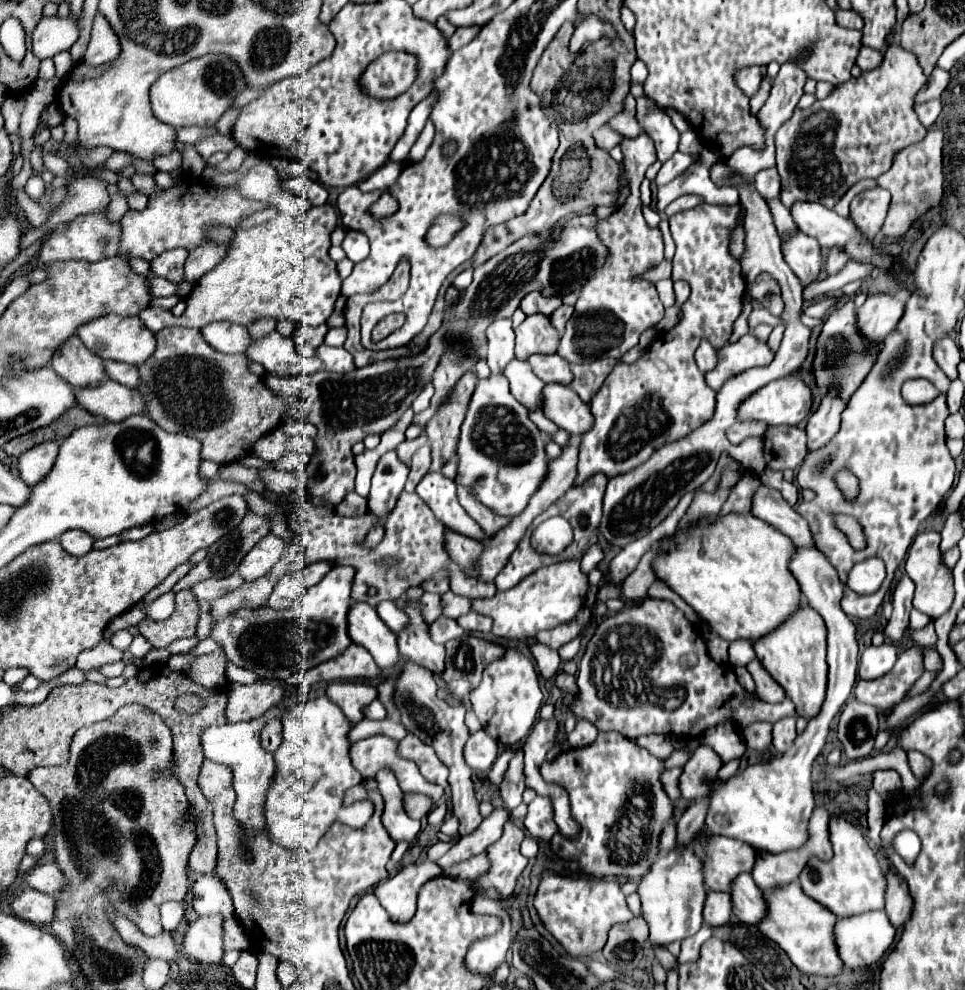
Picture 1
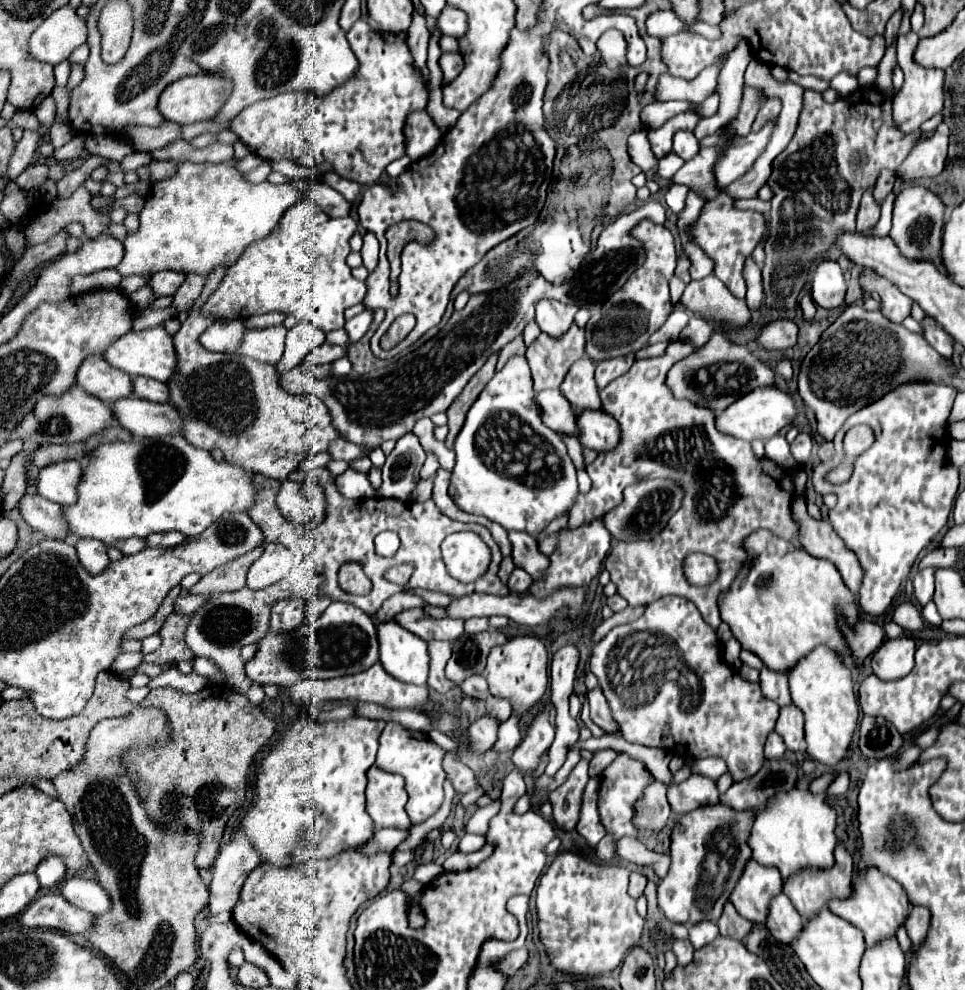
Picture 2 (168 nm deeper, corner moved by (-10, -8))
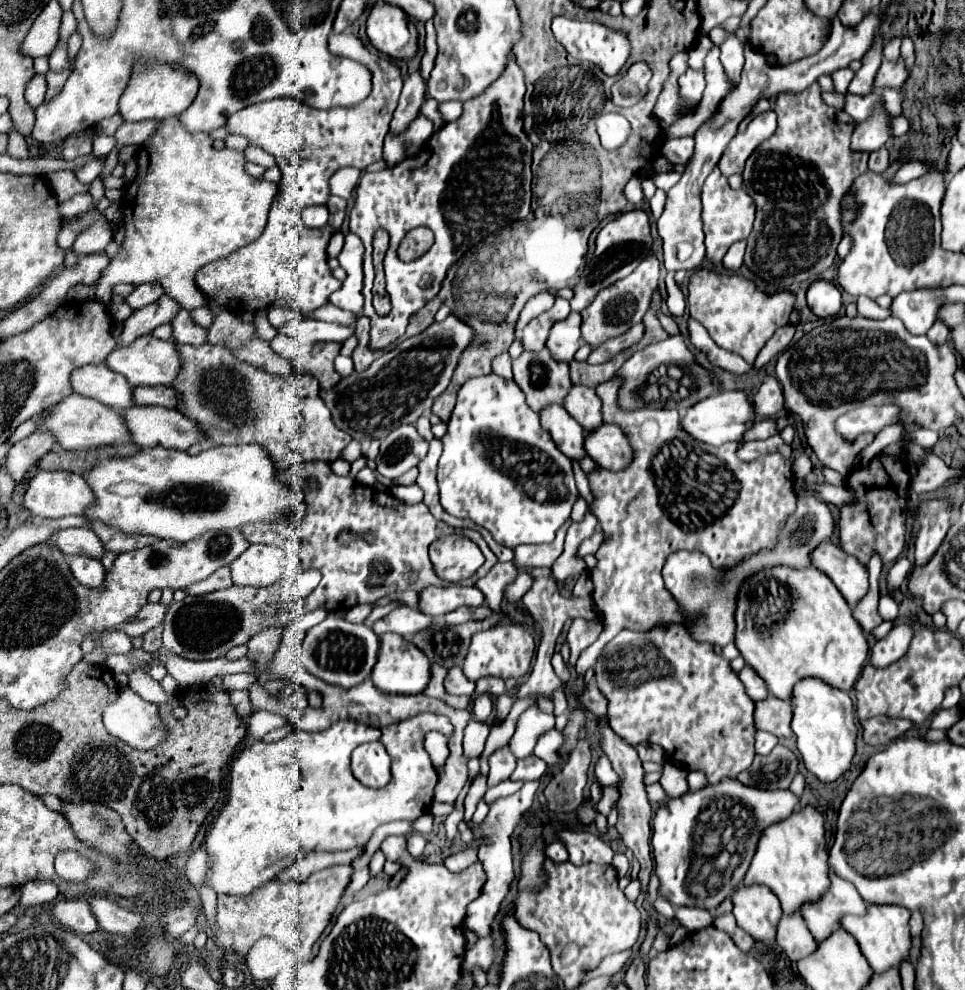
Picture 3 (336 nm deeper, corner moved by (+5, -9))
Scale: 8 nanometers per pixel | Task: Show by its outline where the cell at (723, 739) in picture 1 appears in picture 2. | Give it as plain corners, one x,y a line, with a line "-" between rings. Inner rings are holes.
703,758
703,760
695,762
693,772
717,780
719,776
723,776
727,772
727,764
723,762
723,758

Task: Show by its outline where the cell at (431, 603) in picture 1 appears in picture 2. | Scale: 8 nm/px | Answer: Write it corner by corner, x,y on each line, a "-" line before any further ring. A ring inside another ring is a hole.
401,592
401,594
395,594
391,596
383,608
375,614
375,620
377,622
383,622
383,620
391,620
395,614
399,614
401,610
407,610
407,608
425,608
427,602
417,596
417,594
409,594
409,592

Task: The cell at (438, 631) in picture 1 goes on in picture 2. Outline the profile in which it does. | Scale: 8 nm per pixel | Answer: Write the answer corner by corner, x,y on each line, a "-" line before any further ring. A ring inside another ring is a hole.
421,608
403,610
393,618
397,624
401,624
405,630
413,632
415,636
429,640
449,640
455,642
463,634
463,620
457,618
443,618
435,620

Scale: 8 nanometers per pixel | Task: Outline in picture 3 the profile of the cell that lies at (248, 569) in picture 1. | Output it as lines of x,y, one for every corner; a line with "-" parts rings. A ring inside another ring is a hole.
250,545
236,563
230,565
236,585
266,587
284,575
284,551
272,545

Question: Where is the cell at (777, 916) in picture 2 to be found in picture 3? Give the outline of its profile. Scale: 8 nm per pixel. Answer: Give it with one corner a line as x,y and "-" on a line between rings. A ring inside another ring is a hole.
784,915
780,919
776,941
794,963
812,955
818,947
818,941
812,937
800,915

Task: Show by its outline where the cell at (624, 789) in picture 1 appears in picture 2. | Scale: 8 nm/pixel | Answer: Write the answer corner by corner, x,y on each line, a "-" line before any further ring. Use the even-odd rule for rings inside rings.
617,754
617,758
603,770
601,774
601,786
599,786
599,800
597,800
597,808
599,808
599,820
605,826
607,834
613,836
613,844
617,846
617,840
621,840
623,836
633,836
637,838
637,830
633,824
635,818
635,802
639,798
643,798
643,790
655,782
653,774
647,770
647,766
639,760
633,760
627,754

